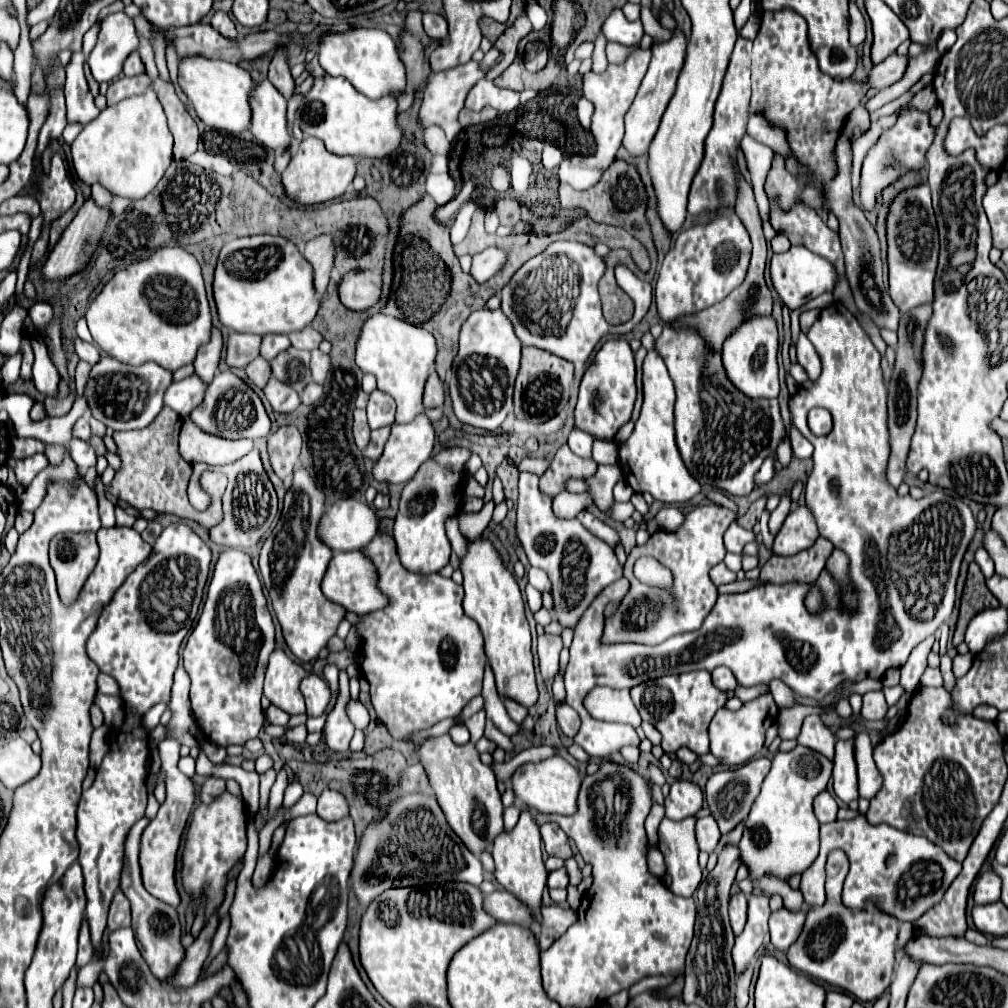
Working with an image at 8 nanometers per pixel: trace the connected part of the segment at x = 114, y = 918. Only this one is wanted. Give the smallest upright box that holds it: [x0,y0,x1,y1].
[108,892,130,930]

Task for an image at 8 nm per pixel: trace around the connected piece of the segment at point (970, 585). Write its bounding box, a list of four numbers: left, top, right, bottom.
[954,562,998,646]

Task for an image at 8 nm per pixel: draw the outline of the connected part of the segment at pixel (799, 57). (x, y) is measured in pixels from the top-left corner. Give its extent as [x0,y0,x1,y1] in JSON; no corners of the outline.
[750,10,908,212]

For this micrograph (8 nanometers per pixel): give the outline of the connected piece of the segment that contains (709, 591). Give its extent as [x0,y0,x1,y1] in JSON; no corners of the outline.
[602,504,736,644]

